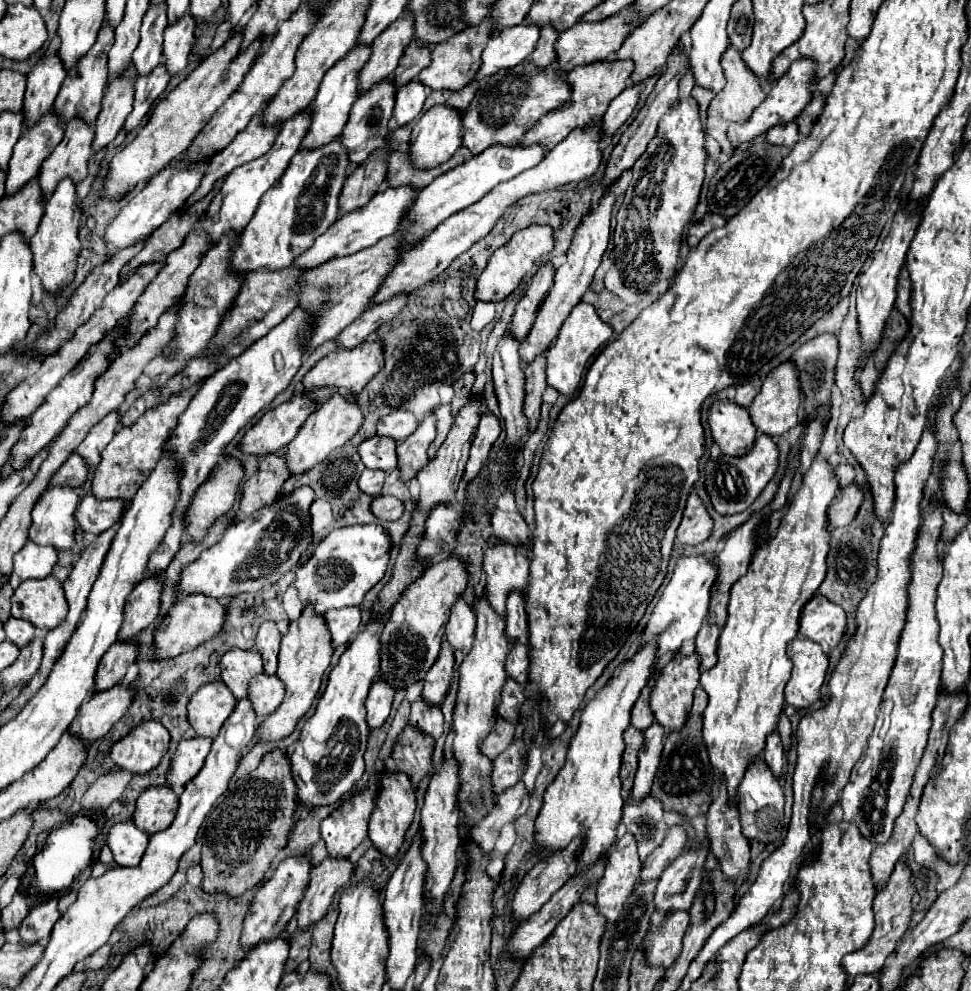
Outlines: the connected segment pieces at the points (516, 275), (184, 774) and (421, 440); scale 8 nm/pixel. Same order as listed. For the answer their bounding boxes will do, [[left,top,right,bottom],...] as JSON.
[[475,224,553,302],[167,738,213,786],[397,416,435,482]]

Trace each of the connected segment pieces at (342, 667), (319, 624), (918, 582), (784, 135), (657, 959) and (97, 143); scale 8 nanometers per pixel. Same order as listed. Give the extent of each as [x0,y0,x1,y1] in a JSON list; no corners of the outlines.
[[291,620,383,810],[257,608,333,742],[841,492,943,844],[765,122,799,148],[645,912,689,968],[93,68,137,152]]

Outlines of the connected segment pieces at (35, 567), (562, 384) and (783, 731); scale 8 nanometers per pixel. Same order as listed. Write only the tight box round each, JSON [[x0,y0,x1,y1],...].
[[9,540,57,588],[545,302,613,396],[777,712,793,758]]

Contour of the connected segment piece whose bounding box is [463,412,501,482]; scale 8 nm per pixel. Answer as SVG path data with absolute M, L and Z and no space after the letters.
M491 412L481 416L479 426L477 426L477 434L471 442L471 454L469 454L469 460L465 464L465 474L463 474L465 482L471 482L481 472L481 466L489 458L489 450L497 442L499 434L501 434L499 420Z

